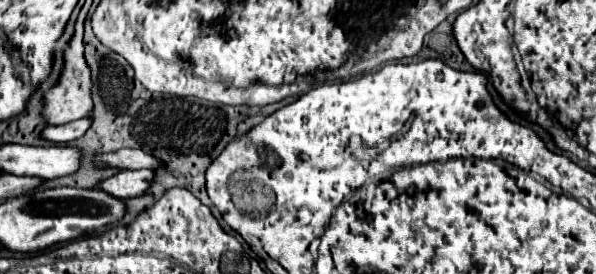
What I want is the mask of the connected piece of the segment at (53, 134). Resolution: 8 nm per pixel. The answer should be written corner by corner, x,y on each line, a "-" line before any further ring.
86,116
82,120
74,120
74,122
62,124
62,126
46,126
42,132
42,138
56,142
56,144
66,144
76,138
82,138
90,126
92,126
92,118

